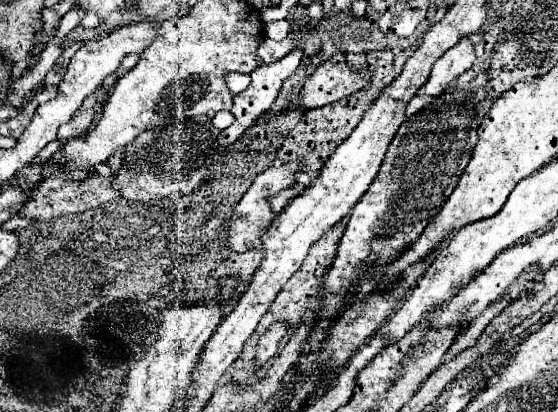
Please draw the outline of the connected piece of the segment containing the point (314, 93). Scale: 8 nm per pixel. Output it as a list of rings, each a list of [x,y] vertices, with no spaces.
[[[335,54],[323,64],[319,64],[307,78],[299,92],[299,110],[321,108],[325,104],[337,102],[369,82],[369,72],[353,74],[345,62],[345,54]]]

